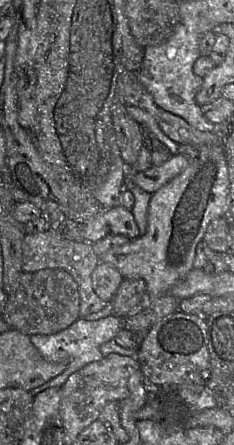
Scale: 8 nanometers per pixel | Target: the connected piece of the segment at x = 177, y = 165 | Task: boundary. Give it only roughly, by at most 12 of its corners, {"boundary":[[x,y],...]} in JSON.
{"boundary":[[177,153],[160,166],[132,172],[129,181],[153,194],[179,175],[189,157]]}

